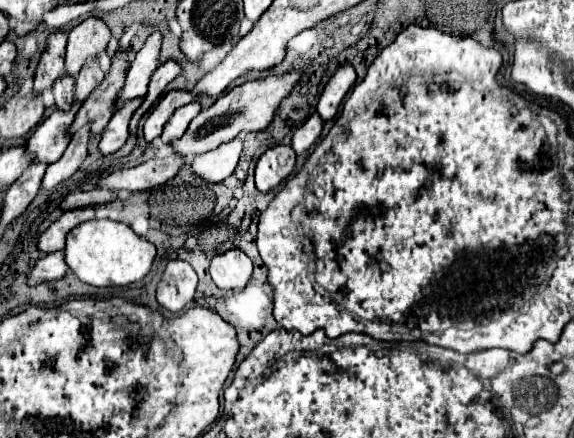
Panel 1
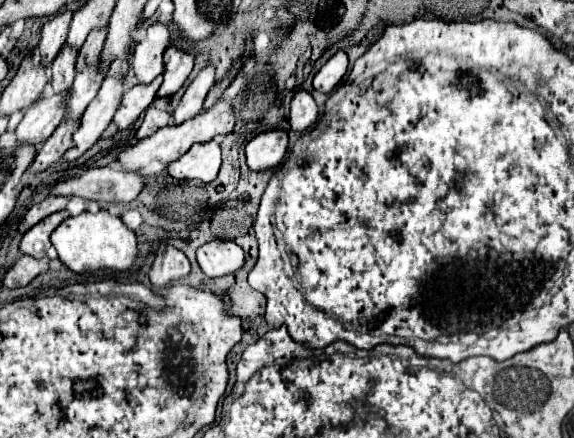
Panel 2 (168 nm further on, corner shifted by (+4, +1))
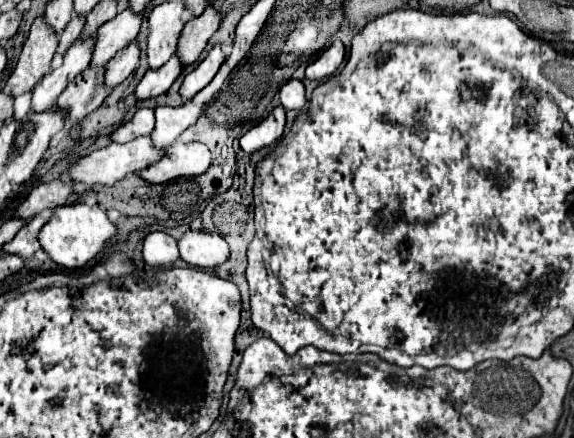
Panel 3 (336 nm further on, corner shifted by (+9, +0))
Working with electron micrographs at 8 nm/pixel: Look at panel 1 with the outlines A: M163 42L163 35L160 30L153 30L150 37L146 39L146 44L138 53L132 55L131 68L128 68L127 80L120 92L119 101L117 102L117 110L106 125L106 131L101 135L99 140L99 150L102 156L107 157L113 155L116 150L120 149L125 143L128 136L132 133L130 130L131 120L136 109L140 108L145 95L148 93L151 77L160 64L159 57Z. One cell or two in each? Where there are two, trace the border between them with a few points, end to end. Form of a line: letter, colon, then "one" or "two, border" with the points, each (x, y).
A: two, border (144, 97), (135, 96), (127, 99), (117, 108)

